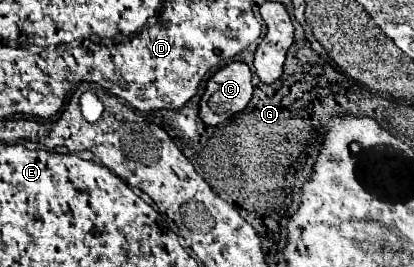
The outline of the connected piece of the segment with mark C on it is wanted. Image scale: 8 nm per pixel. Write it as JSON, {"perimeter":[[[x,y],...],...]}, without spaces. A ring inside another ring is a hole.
{"perimeter":[[[233,61],[207,81],[199,103],[199,115],[207,125],[219,125],[243,111],[251,101],[251,93],[251,71],[247,63]]]}

